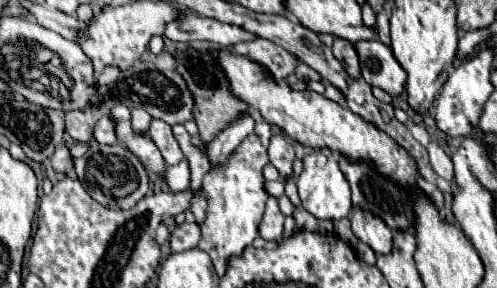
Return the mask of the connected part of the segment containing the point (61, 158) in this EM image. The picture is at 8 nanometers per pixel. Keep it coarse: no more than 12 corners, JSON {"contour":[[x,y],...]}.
{"contour":[[67,146],[55,150],[51,162],[61,174],[73,170],[73,156]]}

